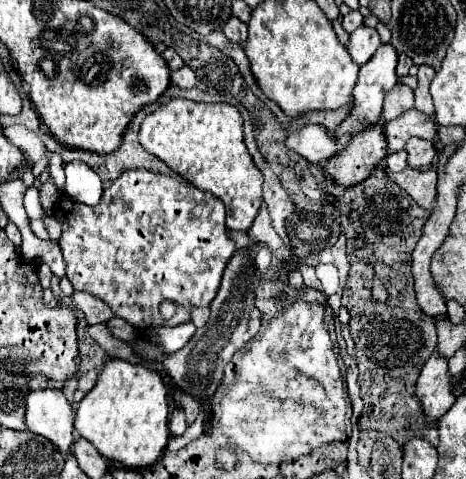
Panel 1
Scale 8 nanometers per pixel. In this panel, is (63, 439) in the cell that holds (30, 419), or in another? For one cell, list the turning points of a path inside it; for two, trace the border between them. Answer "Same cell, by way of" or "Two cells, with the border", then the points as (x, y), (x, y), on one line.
Same cell, by way of (47, 429)

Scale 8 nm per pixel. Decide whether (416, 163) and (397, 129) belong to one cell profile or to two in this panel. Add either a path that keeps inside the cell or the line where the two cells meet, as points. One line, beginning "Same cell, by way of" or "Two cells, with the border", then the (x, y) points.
Two cells, with the border (404, 150), (407, 141), (409, 141), (409, 139), (412, 139), (413, 137), (418, 137), (419, 139), (426, 139), (427, 141), (433, 142)

